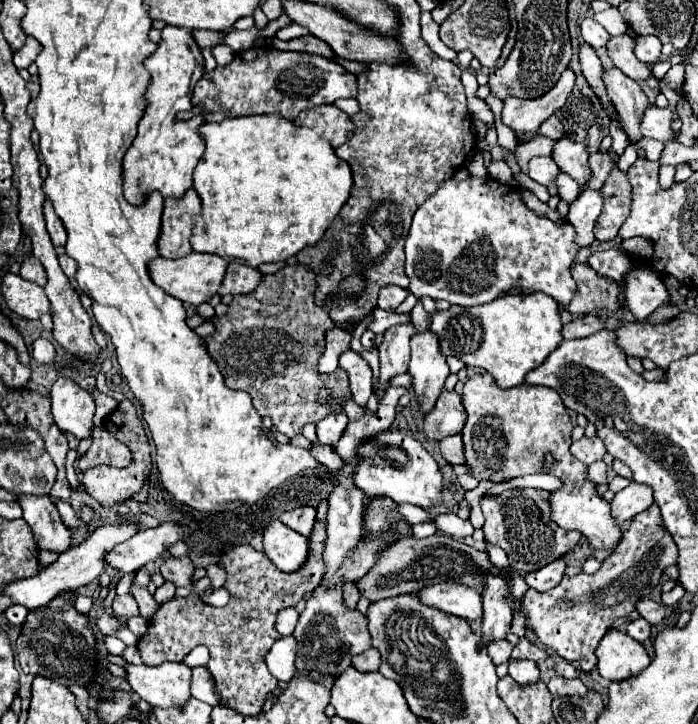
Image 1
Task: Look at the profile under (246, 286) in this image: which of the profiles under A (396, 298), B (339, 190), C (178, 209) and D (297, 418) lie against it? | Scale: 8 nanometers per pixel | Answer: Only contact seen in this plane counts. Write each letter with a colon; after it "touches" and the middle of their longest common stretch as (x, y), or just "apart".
A: apart
B: touches (243, 262)
C: apart
D: touches (252, 290)

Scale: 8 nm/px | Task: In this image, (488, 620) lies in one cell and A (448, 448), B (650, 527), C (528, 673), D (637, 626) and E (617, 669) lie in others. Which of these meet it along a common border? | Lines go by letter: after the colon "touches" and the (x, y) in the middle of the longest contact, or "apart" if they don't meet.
A: apart
B: touches (509, 604)
C: apart
D: apart
E: apart

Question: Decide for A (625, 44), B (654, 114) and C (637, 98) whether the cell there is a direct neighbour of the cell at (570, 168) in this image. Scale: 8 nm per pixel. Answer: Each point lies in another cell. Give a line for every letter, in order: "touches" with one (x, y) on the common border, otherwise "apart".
A: apart
B: apart
C: apart

